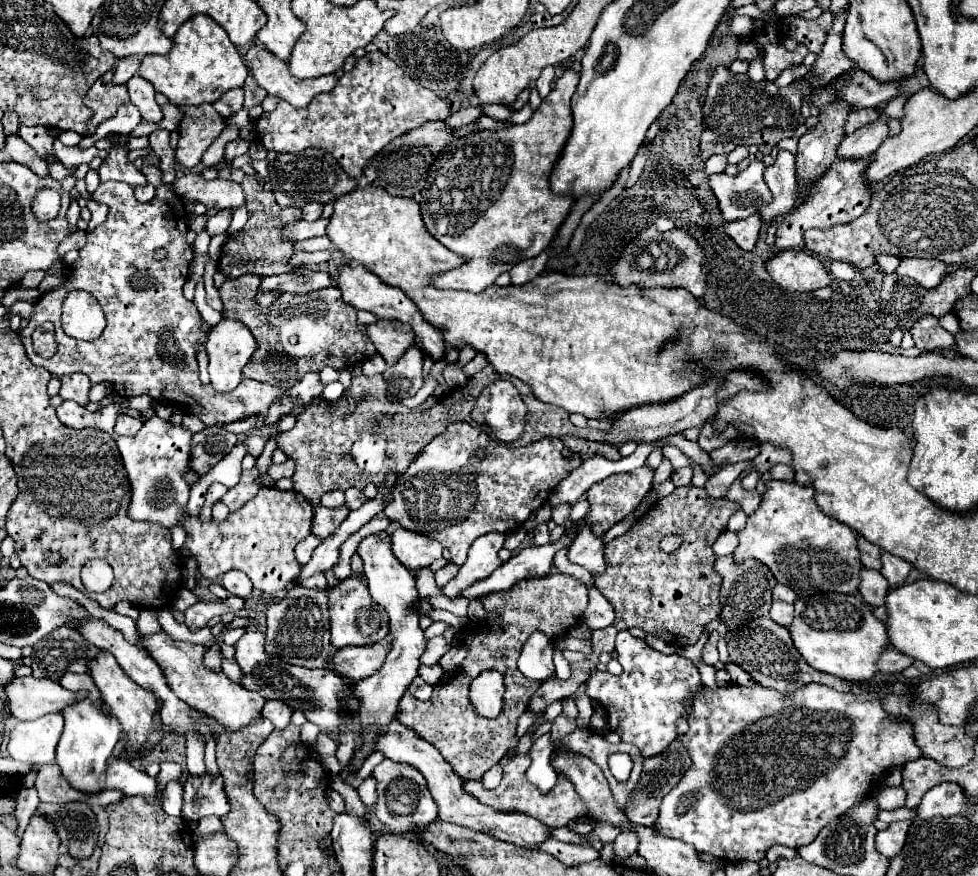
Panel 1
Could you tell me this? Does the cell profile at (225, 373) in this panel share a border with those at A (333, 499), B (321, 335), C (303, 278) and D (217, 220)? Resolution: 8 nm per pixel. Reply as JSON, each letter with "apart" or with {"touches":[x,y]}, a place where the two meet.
{"A":"apart","B":{"touches":[252,336]},"C":"apart","D":"apart"}

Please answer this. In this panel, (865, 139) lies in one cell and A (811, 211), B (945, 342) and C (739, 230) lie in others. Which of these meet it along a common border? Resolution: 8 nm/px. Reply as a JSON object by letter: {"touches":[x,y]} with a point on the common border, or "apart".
{"A":{"touches":[852,157]},"B":"apart","C":"apart"}

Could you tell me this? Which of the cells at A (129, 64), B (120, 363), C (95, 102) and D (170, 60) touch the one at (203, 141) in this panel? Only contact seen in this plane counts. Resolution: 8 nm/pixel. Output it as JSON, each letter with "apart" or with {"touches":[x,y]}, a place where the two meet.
{"A":"apart","B":{"touches":[175,157]},"C":"apart","D":{"touches":[196,105]}}

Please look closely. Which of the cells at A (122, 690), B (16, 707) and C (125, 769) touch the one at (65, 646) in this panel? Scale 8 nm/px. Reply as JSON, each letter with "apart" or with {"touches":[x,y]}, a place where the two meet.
{"A":{"touches":[90,659]},"B":{"touches":[45,677]},"C":{"touches":[72,672]}}

